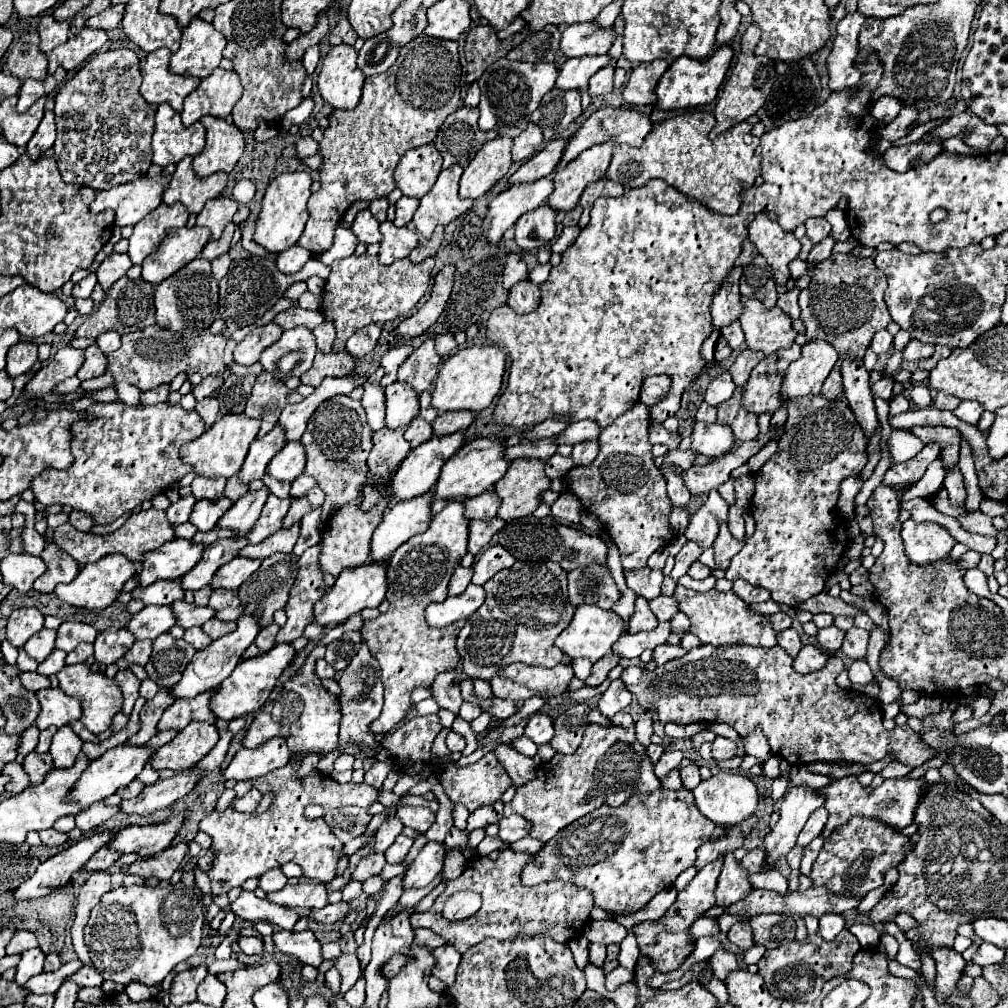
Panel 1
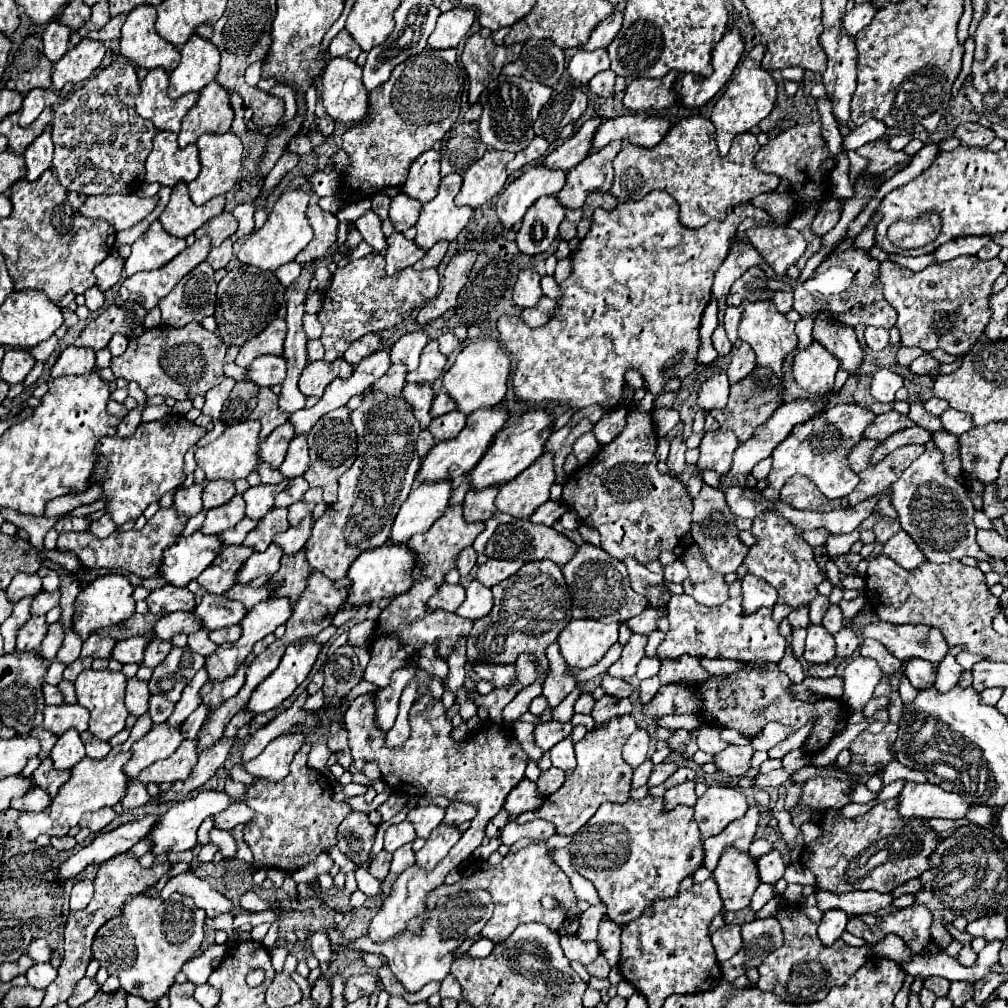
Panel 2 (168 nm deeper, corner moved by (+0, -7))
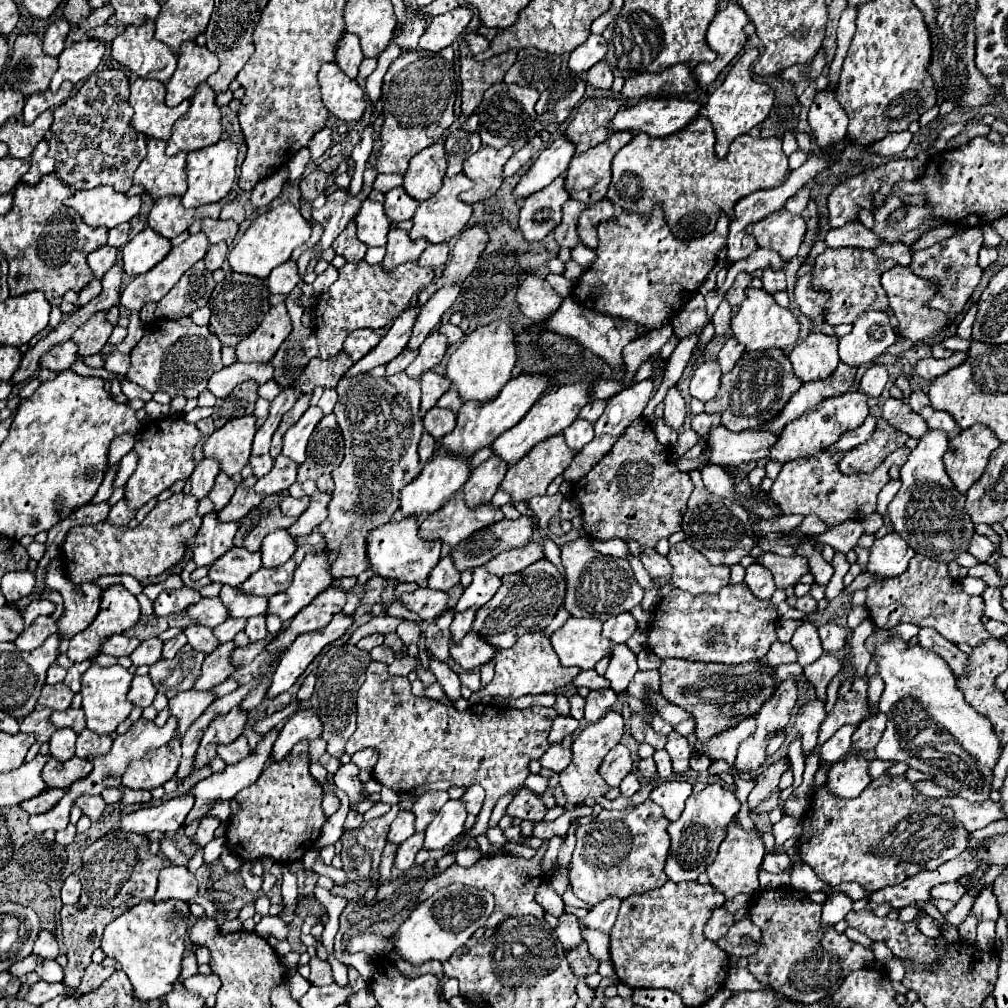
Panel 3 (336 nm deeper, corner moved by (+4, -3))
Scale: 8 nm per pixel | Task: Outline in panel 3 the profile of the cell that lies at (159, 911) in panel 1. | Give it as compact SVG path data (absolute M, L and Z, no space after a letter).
M141 901L105 927L101 949L107 957L121 963L121 969L135 989L135 997L141 1001L159 999L173 989L181 973L185 937L191 927L189 915L189 905L185 901Z

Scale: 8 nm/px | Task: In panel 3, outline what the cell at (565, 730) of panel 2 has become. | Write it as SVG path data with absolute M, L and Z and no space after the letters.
M557 715L557 717L553 719L551 731L549 731L549 743L555 743L555 741L559 743L559 741L563 741L563 737L575 733L577 727L579 727L579 723L577 723L571 715L567 715L567 717Z

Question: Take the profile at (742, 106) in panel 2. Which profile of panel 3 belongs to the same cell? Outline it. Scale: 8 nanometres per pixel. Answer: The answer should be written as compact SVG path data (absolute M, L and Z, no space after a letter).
M751 47L747 49L739 59L737 63L731 67L731 71L727 73L725 81L719 85L717 91L711 93L707 105L705 105L705 113L707 113L707 119L713 123L713 129L715 129L715 137L717 137L717 143L715 143L715 153L717 157L725 157L727 151L729 151L729 145L733 143L733 139L741 133L749 133L755 125L759 125L771 111L773 107L773 89L767 85L767 83L759 83L753 79L753 63L757 61L759 57L759 49L757 47Z

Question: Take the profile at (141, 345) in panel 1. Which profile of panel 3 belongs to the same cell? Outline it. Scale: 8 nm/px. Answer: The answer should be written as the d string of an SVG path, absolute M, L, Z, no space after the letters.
M183 317L177 321L155 321L143 339L129 353L131 365L127 371L127 379L137 383L139 387L155 393L167 391L171 397L199 397L207 389L209 377L221 369L221 343L209 327L199 327L191 321L191 317Z

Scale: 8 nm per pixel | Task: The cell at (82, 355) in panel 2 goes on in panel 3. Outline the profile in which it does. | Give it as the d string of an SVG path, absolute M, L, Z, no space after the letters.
M65 341L61 345L55 345L51 351L47 351L41 357L41 367L59 373L59 371L69 369L77 361L77 357L79 357L77 345L73 341Z

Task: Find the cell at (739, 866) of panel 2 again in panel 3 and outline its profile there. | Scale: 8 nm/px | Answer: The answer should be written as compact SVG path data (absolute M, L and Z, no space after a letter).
M731 823L727 829L727 837L723 839L723 843L719 845L719 853L713 861L713 865L709 865L707 875L709 875L709 883L723 893L727 899L733 899L739 893L757 893L759 891L759 881L757 881L757 873L761 867L765 855L765 845L763 841L757 839L755 833L747 833L741 829L739 823Z

